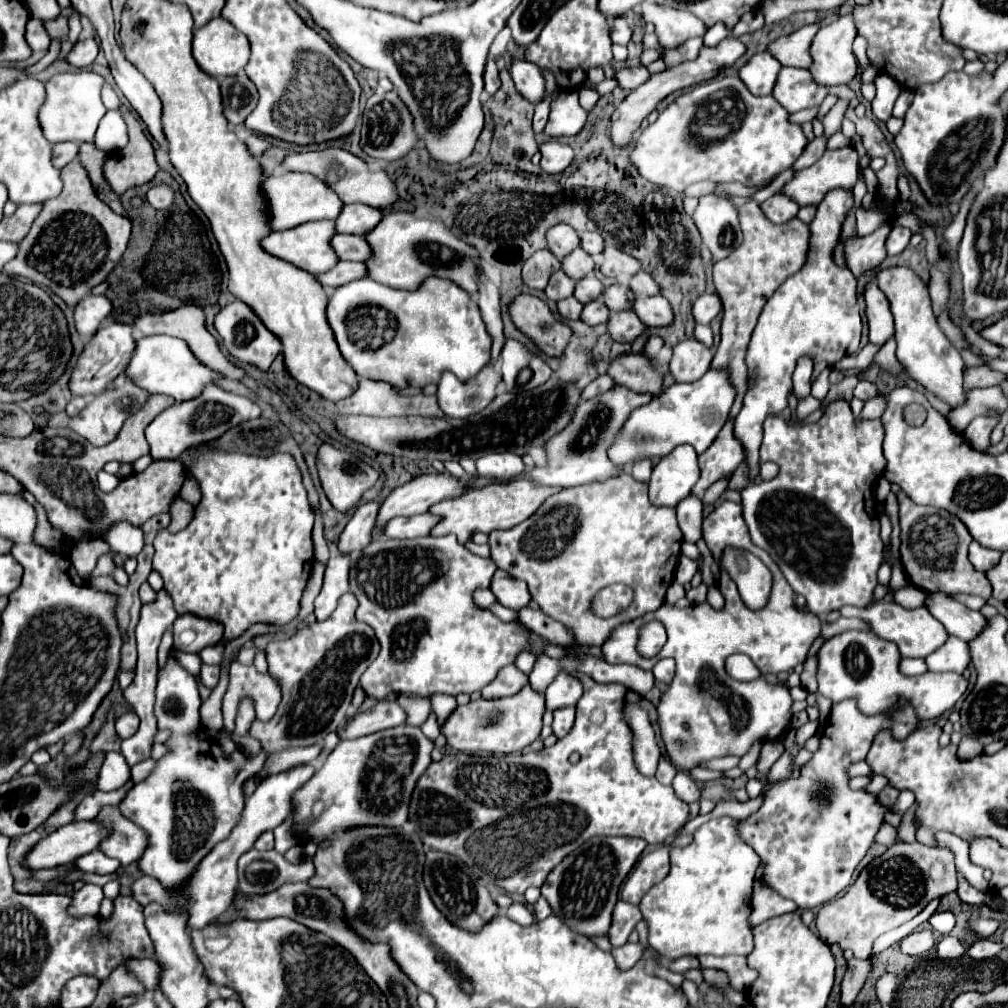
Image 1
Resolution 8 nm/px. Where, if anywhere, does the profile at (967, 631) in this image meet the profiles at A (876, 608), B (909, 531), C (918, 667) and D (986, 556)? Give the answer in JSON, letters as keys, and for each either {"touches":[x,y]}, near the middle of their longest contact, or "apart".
{"A":{"touches":[937,619]},"B":{"touches":[941,592]},"C":"apart","D":"apart"}

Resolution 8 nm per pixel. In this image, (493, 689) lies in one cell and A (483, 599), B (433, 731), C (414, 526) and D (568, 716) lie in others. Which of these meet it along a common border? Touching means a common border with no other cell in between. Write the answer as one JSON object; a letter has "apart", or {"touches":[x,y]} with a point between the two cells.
{"A":"apart","B":"apart","C":"apart","D":"apart"}

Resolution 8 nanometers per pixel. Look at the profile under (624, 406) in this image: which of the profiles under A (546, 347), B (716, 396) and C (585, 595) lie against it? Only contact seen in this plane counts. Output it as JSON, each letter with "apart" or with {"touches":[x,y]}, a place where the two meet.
{"A":"apart","B":{"touches":[621,433]},"C":{"touches":[594,481]}}

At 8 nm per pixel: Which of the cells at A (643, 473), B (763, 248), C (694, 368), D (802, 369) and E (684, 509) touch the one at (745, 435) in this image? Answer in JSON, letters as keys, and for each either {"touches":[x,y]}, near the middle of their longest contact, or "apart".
{"A":"apart","B":{"touches":[760,314]},"C":"apart","D":{"touches":[795,367]},"E":"apart"}

